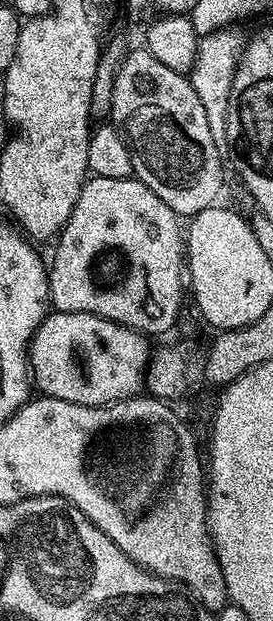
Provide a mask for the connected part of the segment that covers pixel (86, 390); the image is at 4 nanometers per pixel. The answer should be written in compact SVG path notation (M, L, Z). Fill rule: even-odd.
M51 311L30 340L28 360L33 384L39 394L64 399L68 403L110 405L114 401L127 401L130 397L139 396L146 384L146 367L152 360L152 345L146 341L149 341L147 334L137 333L135 329L129 329L100 315Z

